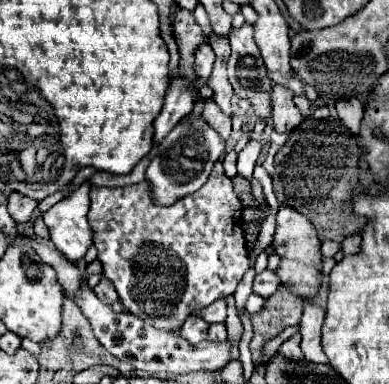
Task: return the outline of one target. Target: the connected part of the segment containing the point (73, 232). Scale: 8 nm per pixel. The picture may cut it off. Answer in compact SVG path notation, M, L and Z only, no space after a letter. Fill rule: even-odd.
M85 181L69 197L43 213L49 239L69 261L81 259L91 245L91 227L87 223L89 191L91 183Z

